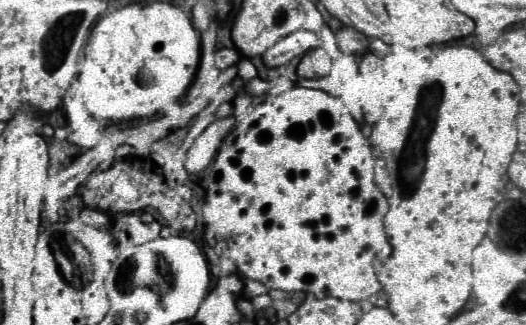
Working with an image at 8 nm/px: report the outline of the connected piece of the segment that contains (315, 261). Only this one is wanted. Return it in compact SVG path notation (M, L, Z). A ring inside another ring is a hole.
M291 88L283 94L269 96L265 102L257 104L253 108L253 112L249 116L245 116L245 120L241 120L241 124L235 130L231 130L231 134L223 142L223 146L217 152L215 162L211 166L209 188L205 192L207 202L201 204L201 220L211 224L213 234L221 234L219 238L227 242L223 254L229 260L235 262L235 266L239 268L239 272L245 278L259 280L267 288L273 288L273 290L285 290L285 292L303 290L303 292L311 292L315 296L331 294L339 300L361 302L361 300L367 300L369 296L377 294L379 290L383 290L383 284L377 280L377 266L391 252L391 246L389 246L385 230L383 230L383 220L381 220L383 214L387 212L387 198L379 192L379 188L373 180L373 166L375 166L373 150L371 150L367 138L363 136L363 132L359 130L359 126L355 124L355 120L351 118L347 106L339 98L333 98L333 96L329 96L327 92L321 92L321 90Z

